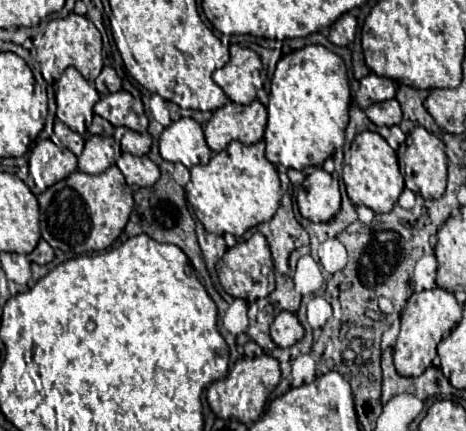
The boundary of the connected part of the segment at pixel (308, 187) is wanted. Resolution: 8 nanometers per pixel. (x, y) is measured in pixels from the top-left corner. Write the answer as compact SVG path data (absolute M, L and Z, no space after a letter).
M314 168L296 192L296 204L304 218L310 222L328 222L340 210L340 188L322 168Z

